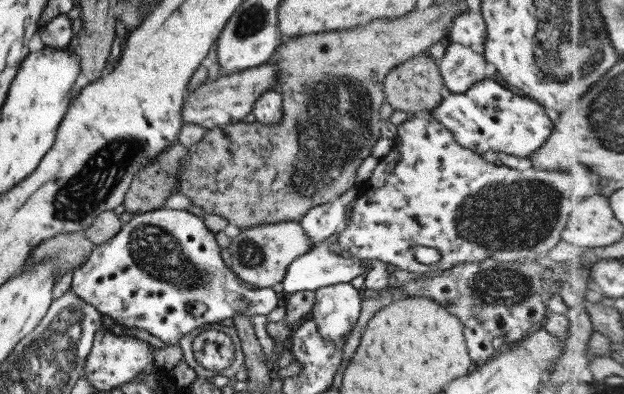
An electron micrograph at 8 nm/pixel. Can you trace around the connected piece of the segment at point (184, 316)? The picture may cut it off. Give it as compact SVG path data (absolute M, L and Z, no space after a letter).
M163 206L132 215L108 242L95 245L87 259L71 273L69 290L101 315L109 316L126 327L127 331L146 330L167 345L177 344L182 336L202 324L232 319L235 314L250 318L256 314L266 315L282 299L271 288L251 289L251 286L240 285L237 276L222 262L214 233L206 229L202 219L184 210L165 209Z

